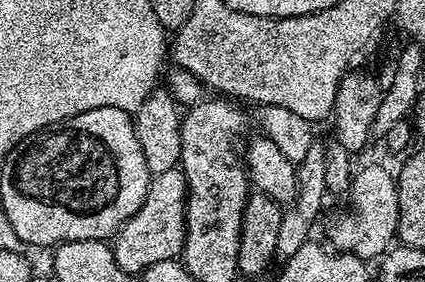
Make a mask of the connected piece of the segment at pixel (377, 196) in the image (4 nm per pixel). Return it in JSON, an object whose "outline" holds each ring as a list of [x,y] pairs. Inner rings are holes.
{"outline":[[[364,166],[355,171],[350,183],[351,193],[356,193],[352,202],[352,211],[344,214],[328,234],[332,237],[331,245],[337,251],[353,254],[365,260],[379,259],[393,245],[396,229],[400,223],[398,216],[398,188],[393,171],[384,166]]]}

